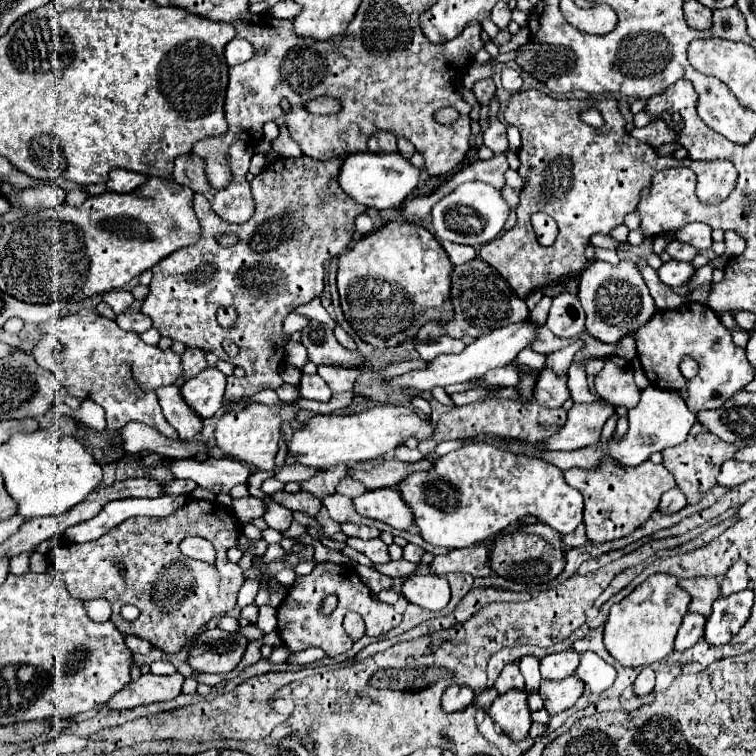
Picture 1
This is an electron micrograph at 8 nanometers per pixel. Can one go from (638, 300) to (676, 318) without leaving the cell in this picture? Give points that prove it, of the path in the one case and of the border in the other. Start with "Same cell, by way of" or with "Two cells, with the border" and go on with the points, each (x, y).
Two cells, with the border (634, 334), (643, 325), (645, 325), (645, 323), (648, 323), (658, 310)

